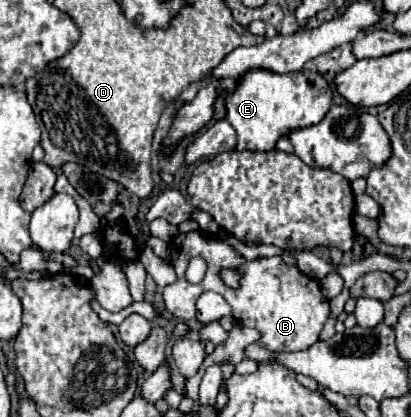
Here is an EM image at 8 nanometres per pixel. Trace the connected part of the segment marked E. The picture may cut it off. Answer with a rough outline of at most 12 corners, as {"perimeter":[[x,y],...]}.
{"perimeter":[[248,70],[226,92],[236,150],[268,152],[332,104],[320,72]]}

